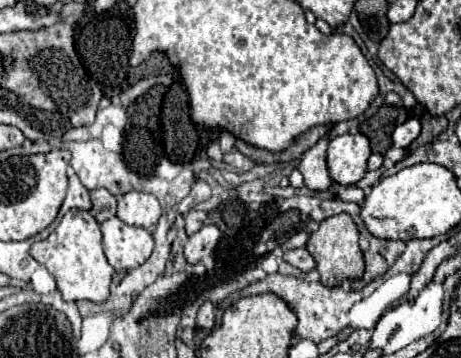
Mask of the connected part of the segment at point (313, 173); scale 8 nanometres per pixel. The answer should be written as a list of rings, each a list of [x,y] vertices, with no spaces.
[[[329,134],[301,156],[299,172],[305,176],[305,186],[311,190],[327,190],[331,186],[331,176],[327,170],[327,146]]]

